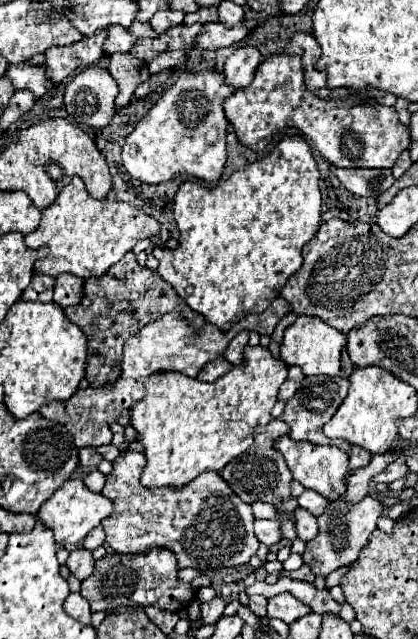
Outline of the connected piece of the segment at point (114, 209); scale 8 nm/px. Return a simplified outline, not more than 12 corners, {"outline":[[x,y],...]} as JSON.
{"outline":[[73,178],[25,238],[35,274],[103,276],[159,222]]}

